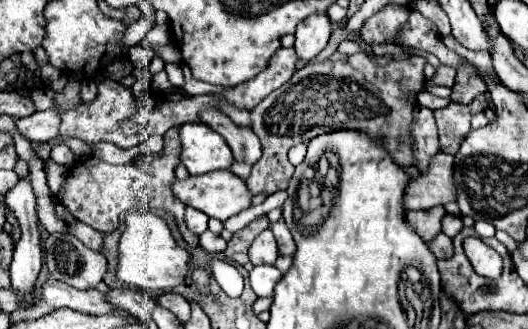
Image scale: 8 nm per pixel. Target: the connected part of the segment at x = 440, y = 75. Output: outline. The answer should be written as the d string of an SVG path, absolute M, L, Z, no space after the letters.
M441 64L435 70L435 76L433 76L433 84L435 86L453 86L453 80L455 80L455 70L451 66Z

